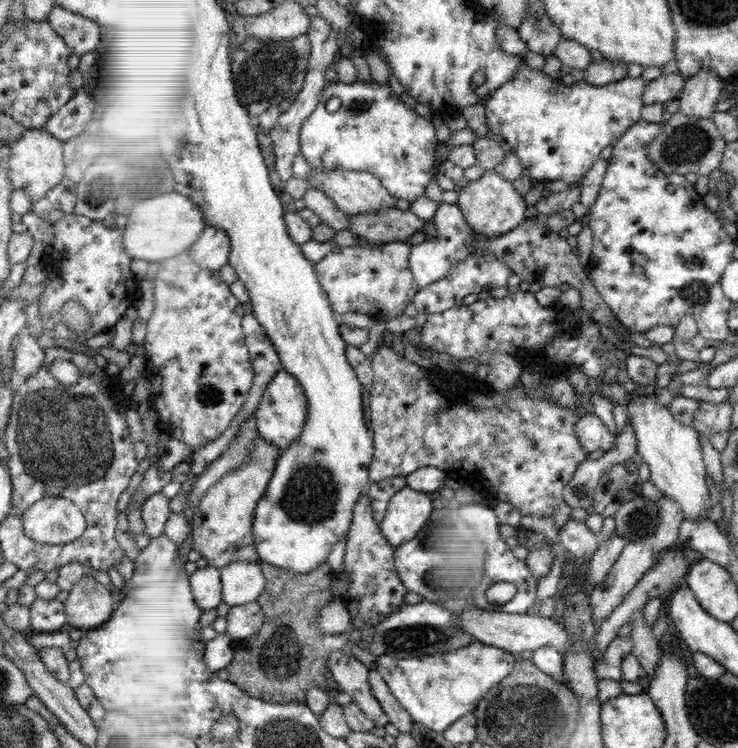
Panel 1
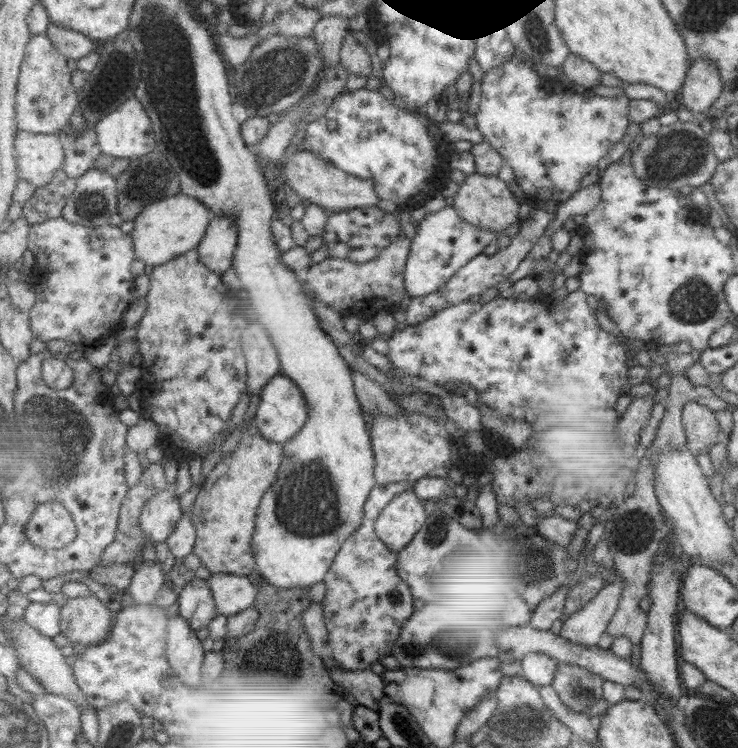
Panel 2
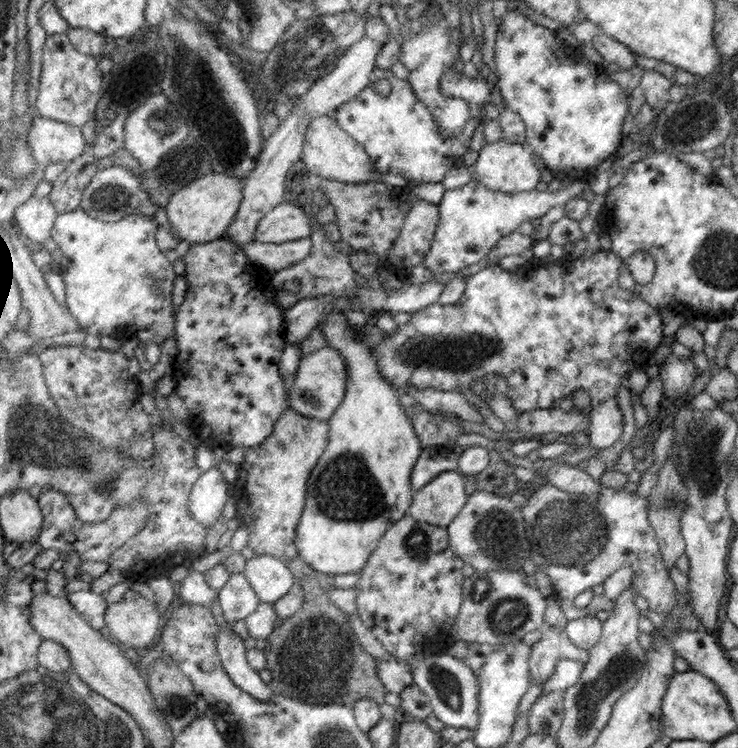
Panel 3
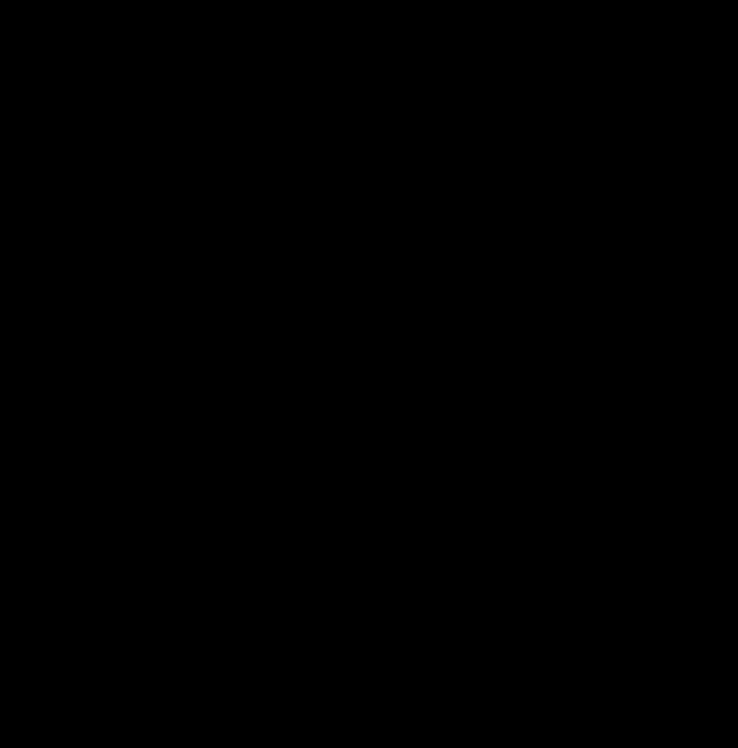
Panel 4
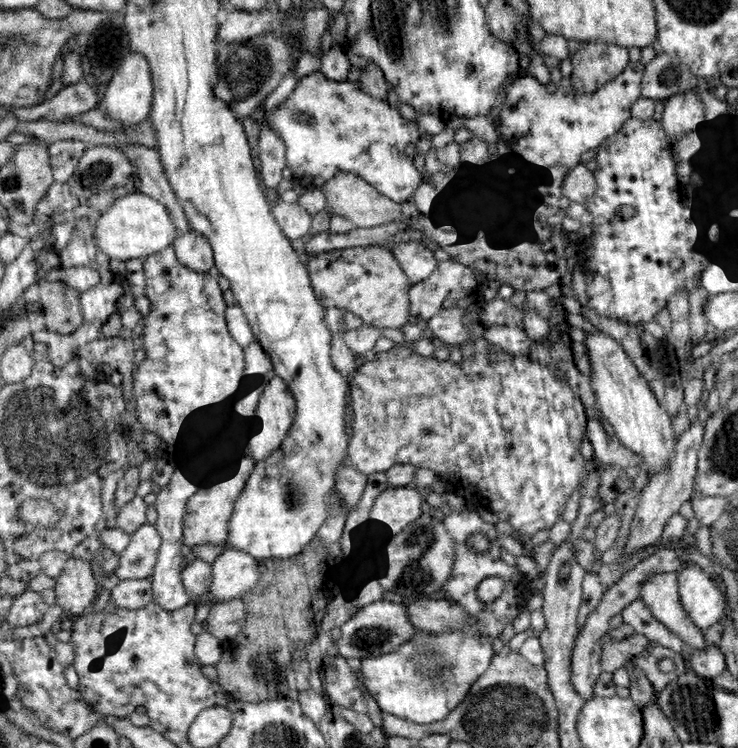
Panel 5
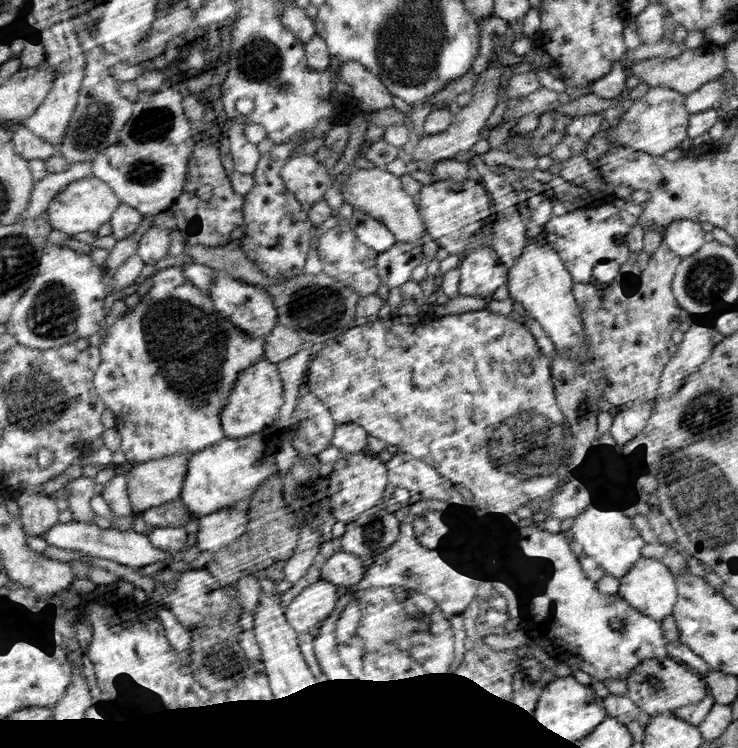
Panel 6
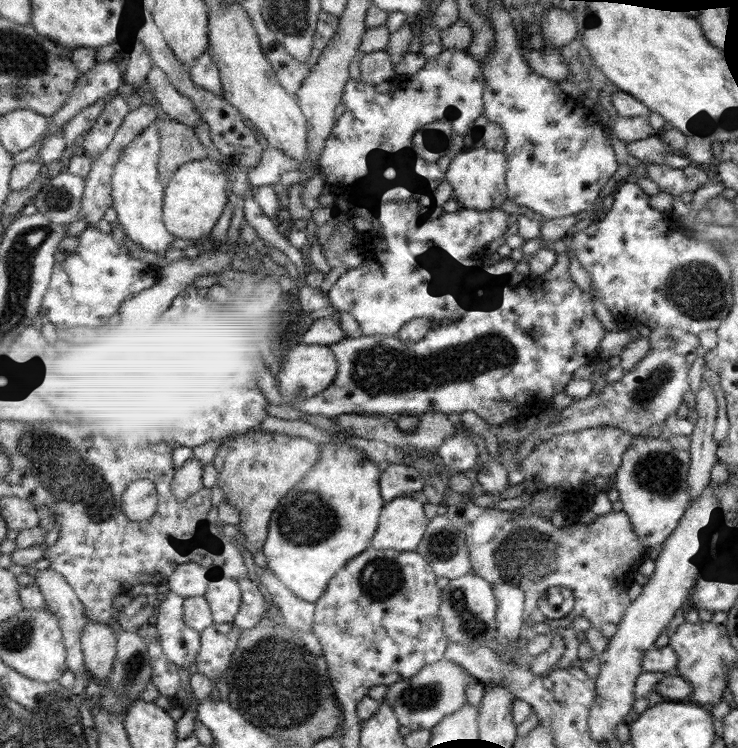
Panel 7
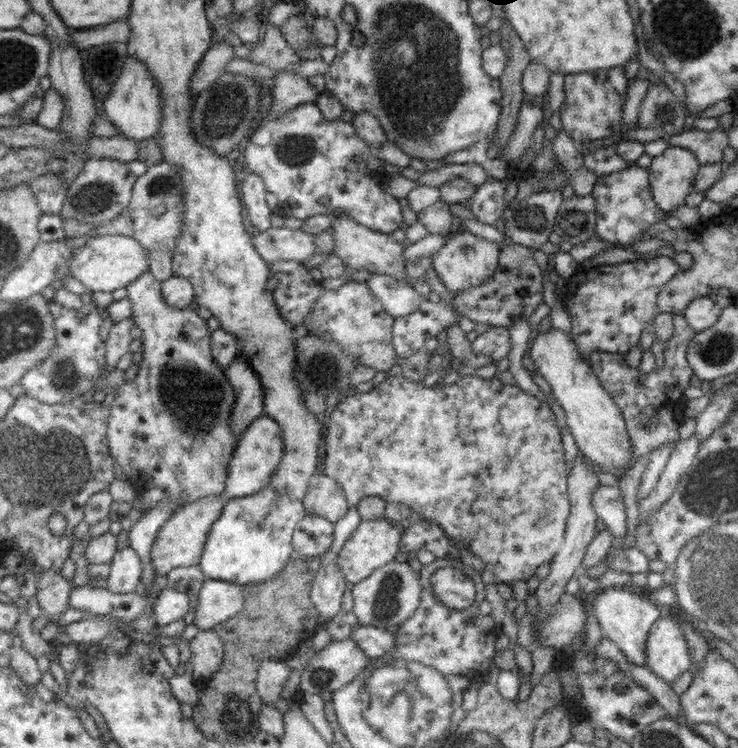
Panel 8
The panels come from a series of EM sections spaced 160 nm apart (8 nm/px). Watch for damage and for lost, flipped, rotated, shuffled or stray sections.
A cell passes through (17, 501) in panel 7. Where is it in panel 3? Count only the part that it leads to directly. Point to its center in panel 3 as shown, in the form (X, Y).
(98, 542)

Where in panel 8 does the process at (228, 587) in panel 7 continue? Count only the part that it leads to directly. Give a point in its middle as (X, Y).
(218, 601)

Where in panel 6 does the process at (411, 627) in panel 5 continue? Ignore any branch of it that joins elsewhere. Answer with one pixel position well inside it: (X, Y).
(313, 606)

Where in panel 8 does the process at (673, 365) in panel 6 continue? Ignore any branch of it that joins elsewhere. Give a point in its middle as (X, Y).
(684, 453)

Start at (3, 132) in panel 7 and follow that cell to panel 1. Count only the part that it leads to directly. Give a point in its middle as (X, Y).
(37, 163)

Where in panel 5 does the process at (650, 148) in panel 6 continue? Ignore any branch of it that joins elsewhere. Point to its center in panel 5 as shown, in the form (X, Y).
(681, 113)

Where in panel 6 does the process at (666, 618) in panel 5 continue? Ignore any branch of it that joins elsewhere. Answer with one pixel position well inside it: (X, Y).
(604, 533)

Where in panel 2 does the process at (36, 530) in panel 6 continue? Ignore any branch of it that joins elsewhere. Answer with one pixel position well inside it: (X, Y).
(86, 621)

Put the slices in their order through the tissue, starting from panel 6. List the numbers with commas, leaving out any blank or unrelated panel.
6, 8, 5, 1, 2, 3, 7

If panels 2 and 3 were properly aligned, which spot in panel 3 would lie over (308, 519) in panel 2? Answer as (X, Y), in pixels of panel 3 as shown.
(347, 502)

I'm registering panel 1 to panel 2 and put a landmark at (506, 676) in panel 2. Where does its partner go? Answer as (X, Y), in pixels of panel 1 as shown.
(513, 666)

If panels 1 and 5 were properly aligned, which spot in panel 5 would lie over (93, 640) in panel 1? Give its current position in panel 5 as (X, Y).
(79, 633)

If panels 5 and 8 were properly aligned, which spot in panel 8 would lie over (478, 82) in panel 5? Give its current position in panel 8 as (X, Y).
(469, 119)

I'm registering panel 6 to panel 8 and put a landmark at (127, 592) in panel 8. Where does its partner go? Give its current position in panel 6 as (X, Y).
(117, 528)

